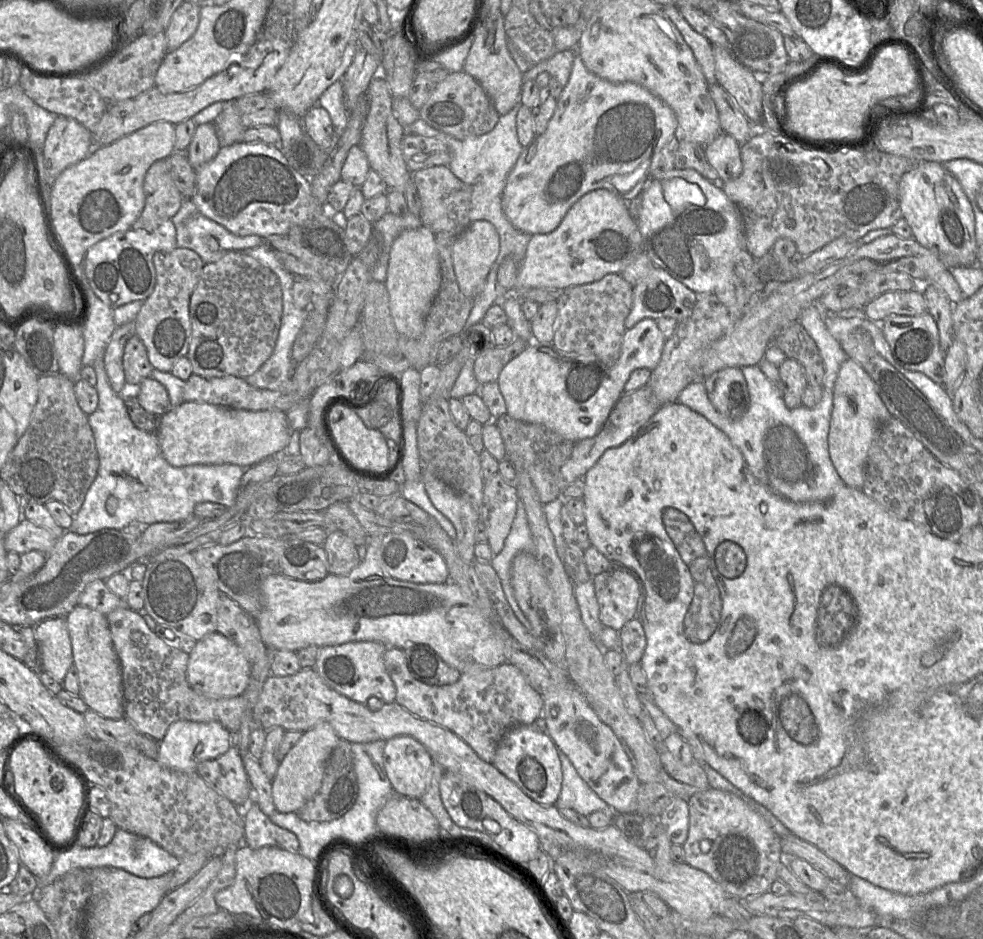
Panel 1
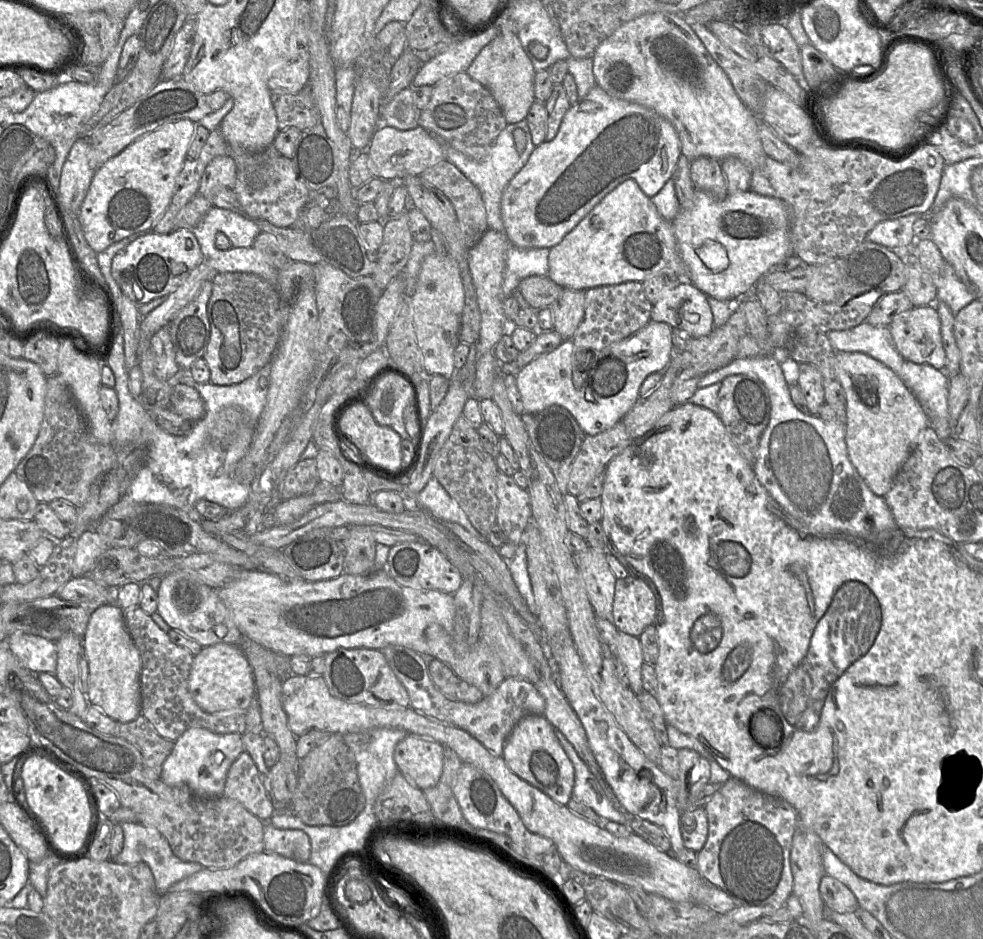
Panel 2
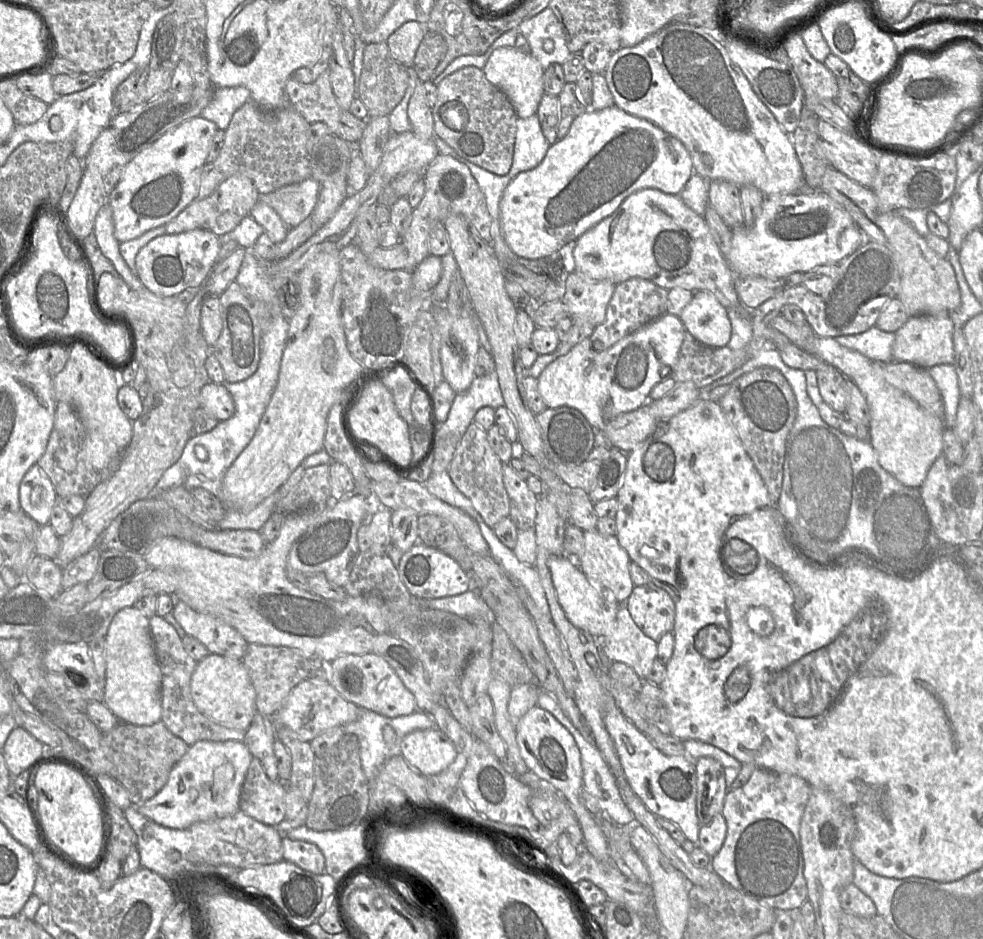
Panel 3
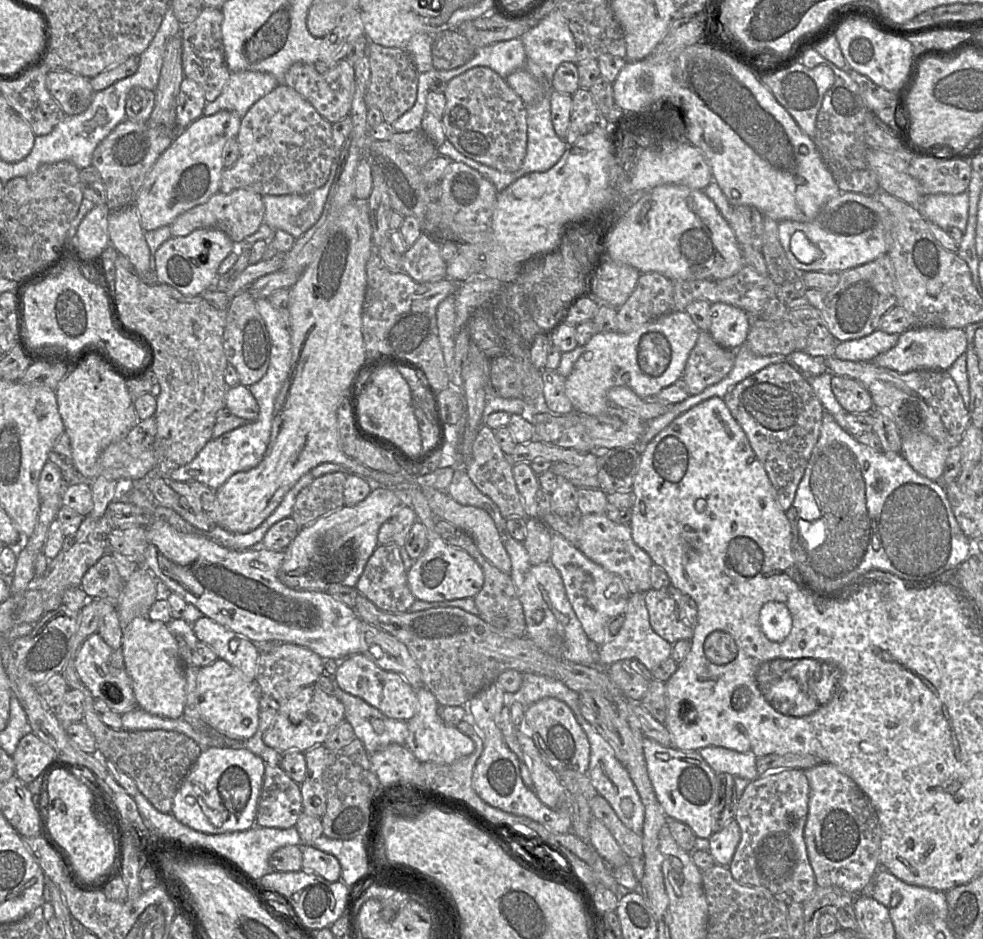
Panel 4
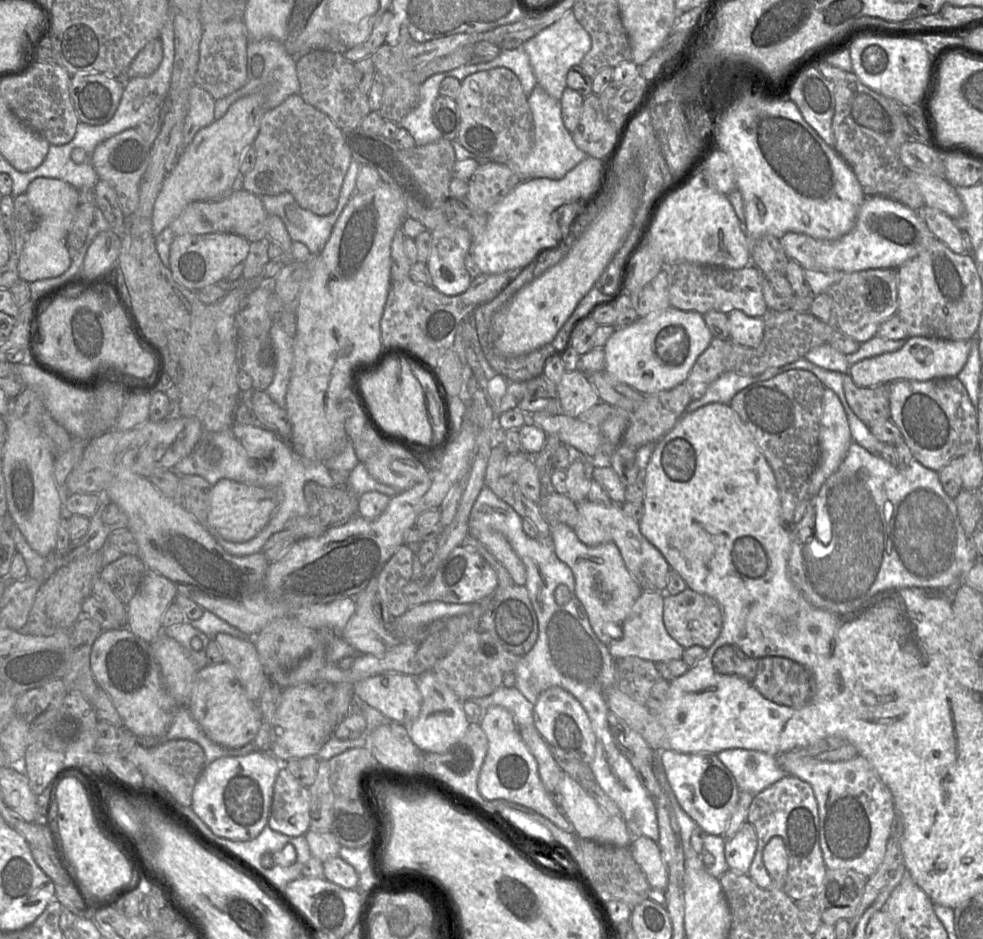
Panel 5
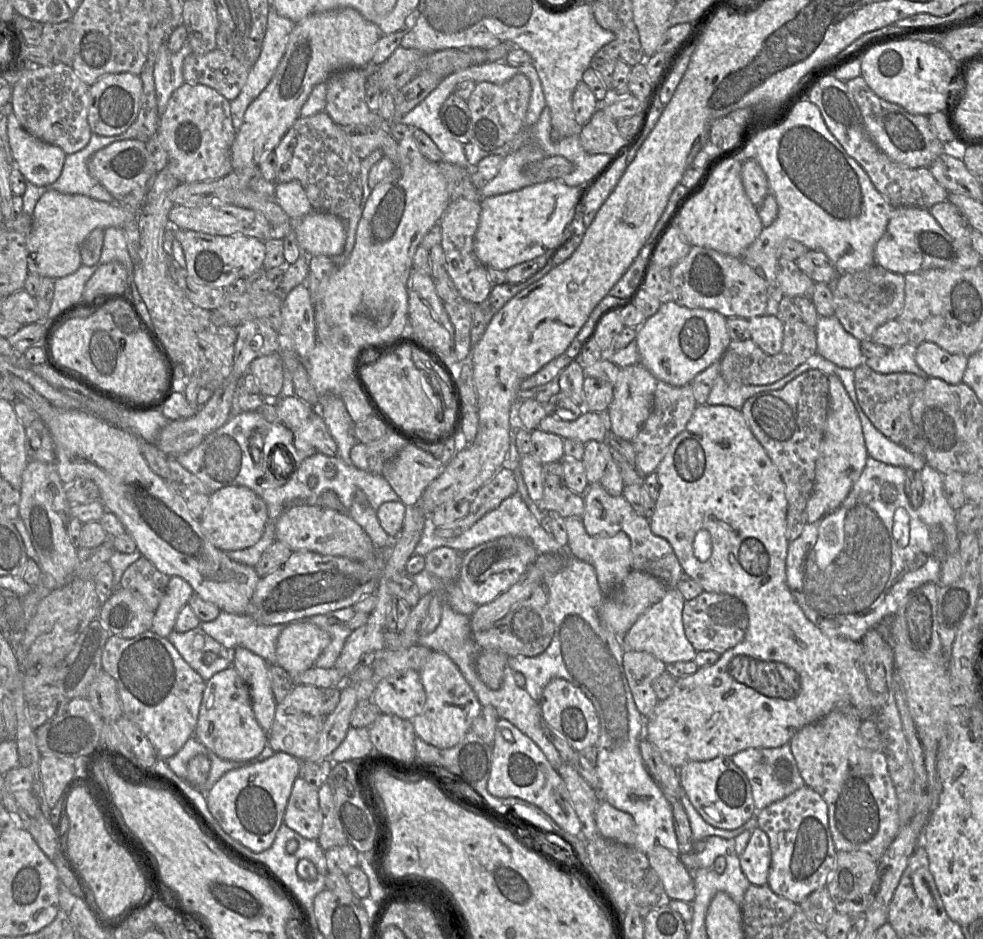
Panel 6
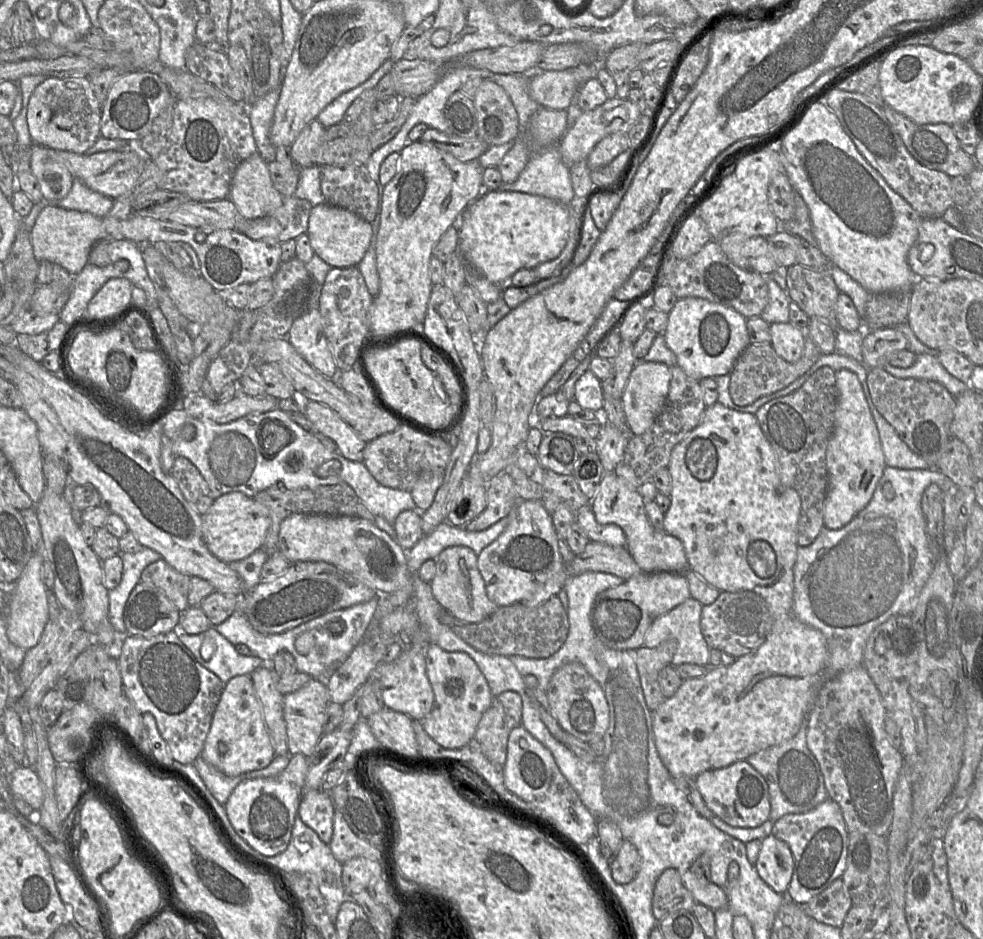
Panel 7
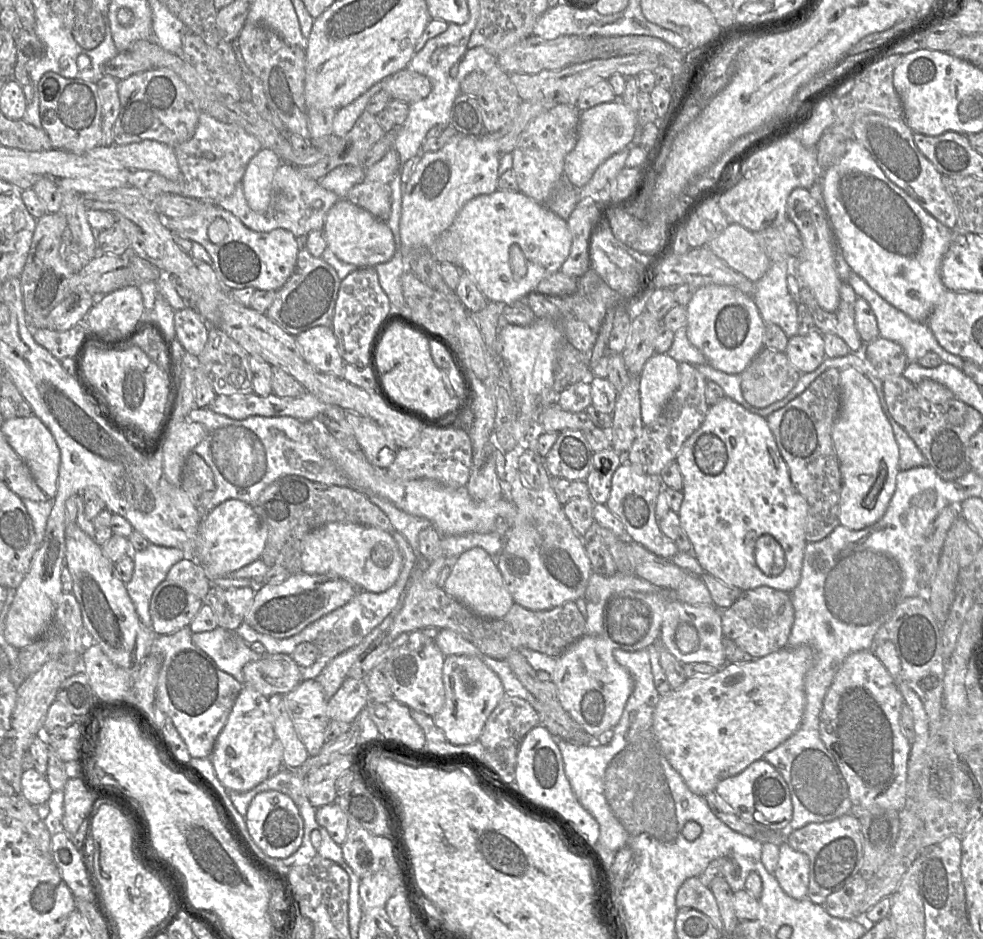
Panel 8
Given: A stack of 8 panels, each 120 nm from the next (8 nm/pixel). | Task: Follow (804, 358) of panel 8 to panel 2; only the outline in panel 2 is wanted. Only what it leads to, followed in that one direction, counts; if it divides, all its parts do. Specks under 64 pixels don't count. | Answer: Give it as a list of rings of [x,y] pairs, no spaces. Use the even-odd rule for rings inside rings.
[[[685,281],[653,303],[651,321],[665,322],[690,338],[707,336],[716,328],[709,297]]]

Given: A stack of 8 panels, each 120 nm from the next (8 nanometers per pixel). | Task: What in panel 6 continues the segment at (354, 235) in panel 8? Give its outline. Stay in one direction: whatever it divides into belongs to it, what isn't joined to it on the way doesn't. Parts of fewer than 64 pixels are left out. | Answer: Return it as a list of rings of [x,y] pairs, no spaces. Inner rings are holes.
[[[313,210],[301,219],[292,221],[298,244],[308,255],[333,257],[343,254],[346,227],[342,218]]]

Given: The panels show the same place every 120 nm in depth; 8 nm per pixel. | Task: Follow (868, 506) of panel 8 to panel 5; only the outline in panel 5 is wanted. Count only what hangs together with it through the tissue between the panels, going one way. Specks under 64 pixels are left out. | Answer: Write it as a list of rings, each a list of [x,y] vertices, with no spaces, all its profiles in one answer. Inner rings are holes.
[[[825,388],[823,392],[822,407],[823,411],[820,421],[820,455],[810,478],[806,497],[796,508],[794,524],[801,521],[810,500],[817,495],[825,481],[838,469],[847,454],[850,444],[853,442],[846,413],[838,396],[833,390]]]

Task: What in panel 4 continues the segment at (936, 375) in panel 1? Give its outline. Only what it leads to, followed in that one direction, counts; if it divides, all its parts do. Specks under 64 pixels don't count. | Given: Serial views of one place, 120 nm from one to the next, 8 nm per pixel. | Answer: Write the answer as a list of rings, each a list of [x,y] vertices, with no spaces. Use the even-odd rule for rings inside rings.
[[[909,328],[899,335],[898,341],[890,350],[878,355],[872,360],[877,366],[898,373],[908,373],[914,370],[942,370],[949,367],[967,350],[967,337],[963,329],[958,328]]]

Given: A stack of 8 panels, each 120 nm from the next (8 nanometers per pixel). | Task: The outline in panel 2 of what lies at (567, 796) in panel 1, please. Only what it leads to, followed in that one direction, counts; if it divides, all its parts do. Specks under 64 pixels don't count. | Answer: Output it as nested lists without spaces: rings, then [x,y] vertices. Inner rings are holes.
[[[555,730],[555,733],[574,767],[574,785],[571,799],[589,806],[601,818],[626,824],[625,813],[621,809],[617,809],[608,799],[597,777],[579,757],[573,745],[561,732]]]

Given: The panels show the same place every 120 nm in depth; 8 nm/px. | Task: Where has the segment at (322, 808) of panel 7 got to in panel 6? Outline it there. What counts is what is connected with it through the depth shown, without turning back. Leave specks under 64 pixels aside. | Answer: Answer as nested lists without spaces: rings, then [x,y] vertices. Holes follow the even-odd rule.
[[[297,777],[283,815],[283,823],[300,836],[317,840],[322,826],[318,788]]]

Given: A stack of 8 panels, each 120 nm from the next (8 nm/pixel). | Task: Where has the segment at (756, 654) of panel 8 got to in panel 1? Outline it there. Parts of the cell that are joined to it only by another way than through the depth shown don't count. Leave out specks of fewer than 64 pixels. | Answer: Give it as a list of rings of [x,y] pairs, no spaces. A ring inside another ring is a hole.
[[[614,567],[592,577],[595,594],[600,609],[600,620],[604,627],[619,631],[628,621],[635,619],[640,597],[640,586],[637,578],[629,571]]]

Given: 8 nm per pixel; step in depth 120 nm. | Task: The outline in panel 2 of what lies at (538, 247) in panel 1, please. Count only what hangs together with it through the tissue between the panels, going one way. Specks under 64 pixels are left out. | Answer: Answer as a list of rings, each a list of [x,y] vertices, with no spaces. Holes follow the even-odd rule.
[[[634,180],[621,183],[607,194],[559,244],[549,249],[547,276],[562,289],[585,291],[630,281],[642,282],[657,275],[673,276],[679,281],[689,282],[688,272],[677,250],[671,220],[659,214],[651,197]]]

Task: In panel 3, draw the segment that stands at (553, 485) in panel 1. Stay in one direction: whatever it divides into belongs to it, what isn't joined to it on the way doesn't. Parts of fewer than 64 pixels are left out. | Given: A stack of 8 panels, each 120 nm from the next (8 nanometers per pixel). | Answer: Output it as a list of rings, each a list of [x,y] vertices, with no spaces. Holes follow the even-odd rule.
[[[547,408],[536,415],[546,455],[553,464],[577,465],[586,460],[594,448],[596,430],[575,408]]]

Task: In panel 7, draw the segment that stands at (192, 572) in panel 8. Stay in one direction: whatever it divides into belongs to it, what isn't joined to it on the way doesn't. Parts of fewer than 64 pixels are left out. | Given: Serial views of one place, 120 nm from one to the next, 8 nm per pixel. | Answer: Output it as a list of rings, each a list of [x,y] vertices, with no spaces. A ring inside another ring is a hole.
[[[163,559],[149,564],[140,577],[140,583],[162,589],[181,612],[189,607],[190,581],[190,576],[178,572]]]

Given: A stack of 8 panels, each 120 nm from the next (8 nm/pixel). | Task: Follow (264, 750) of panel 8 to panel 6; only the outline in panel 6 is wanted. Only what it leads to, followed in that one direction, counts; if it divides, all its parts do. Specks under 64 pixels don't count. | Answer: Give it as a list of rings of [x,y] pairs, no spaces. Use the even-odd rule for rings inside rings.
[[[233,666],[206,681],[194,736],[218,757],[230,761],[253,759],[267,745],[267,732],[258,723],[247,686]]]

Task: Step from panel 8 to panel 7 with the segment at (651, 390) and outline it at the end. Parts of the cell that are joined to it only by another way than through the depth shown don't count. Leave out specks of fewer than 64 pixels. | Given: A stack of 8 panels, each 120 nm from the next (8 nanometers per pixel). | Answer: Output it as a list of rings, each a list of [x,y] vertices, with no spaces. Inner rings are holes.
[[[638,361],[633,368],[621,396],[626,421],[633,436],[643,434],[653,425],[665,404],[670,380],[671,369],[663,363]]]

